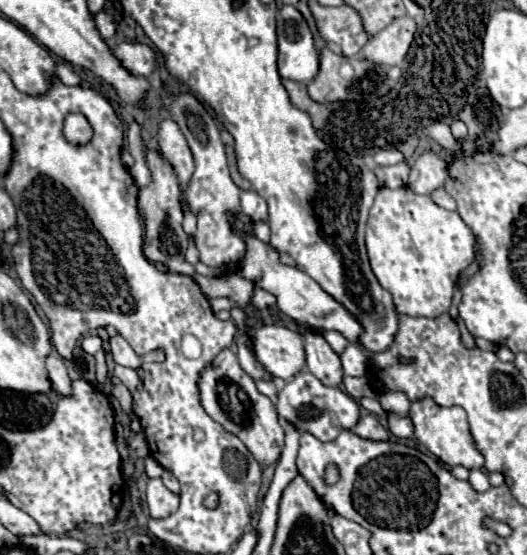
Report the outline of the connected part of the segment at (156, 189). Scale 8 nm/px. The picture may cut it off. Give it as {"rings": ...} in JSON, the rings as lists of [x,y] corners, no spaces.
{"rings":[[[148,151],[148,169],[152,173],[152,183],[144,189],[140,189],[138,207],[142,209],[144,223],[146,223],[146,239],[144,239],[144,255],[154,261],[168,267],[172,273],[182,273],[194,277],[194,265],[184,259],[186,247],[188,247],[188,235],[182,229],[182,209],[180,209],[180,187],[176,181],[176,175],[172,173],[172,167],[156,153]]]}

